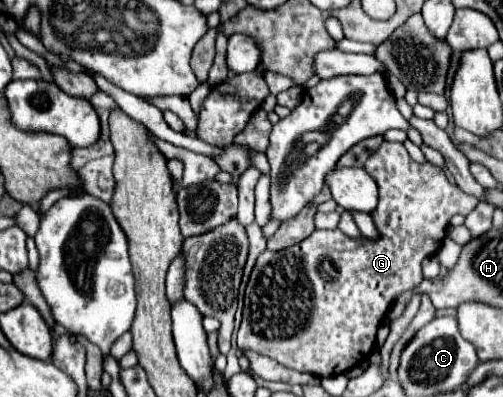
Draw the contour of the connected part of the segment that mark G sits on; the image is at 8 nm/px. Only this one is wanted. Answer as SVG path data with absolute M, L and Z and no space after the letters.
M383 141L381 147L367 159L365 171L379 185L379 205L371 217L375 227L381 229L381 239L355 241L339 229L317 229L301 243L283 251L265 249L257 257L245 289L243 321L237 331L239 349L259 351L295 371L311 369L309 373L317 377L341 375L353 369L357 363L365 363L375 349L377 329L385 321L395 299L403 291L409 291L423 281L421 263L425 257L439 251L451 217L457 213L469 215L479 203L471 195L459 191L459 187L451 185L443 169L437 169L431 163L415 163L403 143Z

